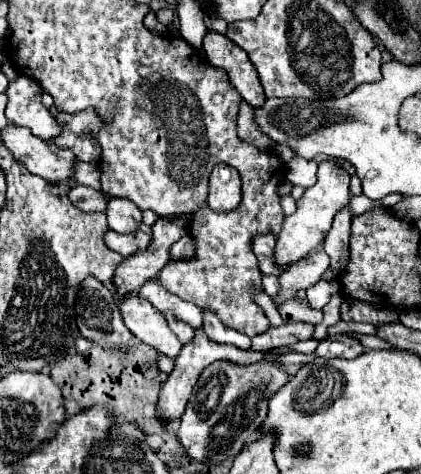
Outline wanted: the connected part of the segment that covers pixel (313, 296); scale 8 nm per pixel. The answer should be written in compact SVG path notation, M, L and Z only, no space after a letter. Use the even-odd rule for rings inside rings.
M321 279L319 283L315 283L315 287L307 289L307 301L313 309L323 309L333 293L339 293L339 283L337 281L329 283Z

